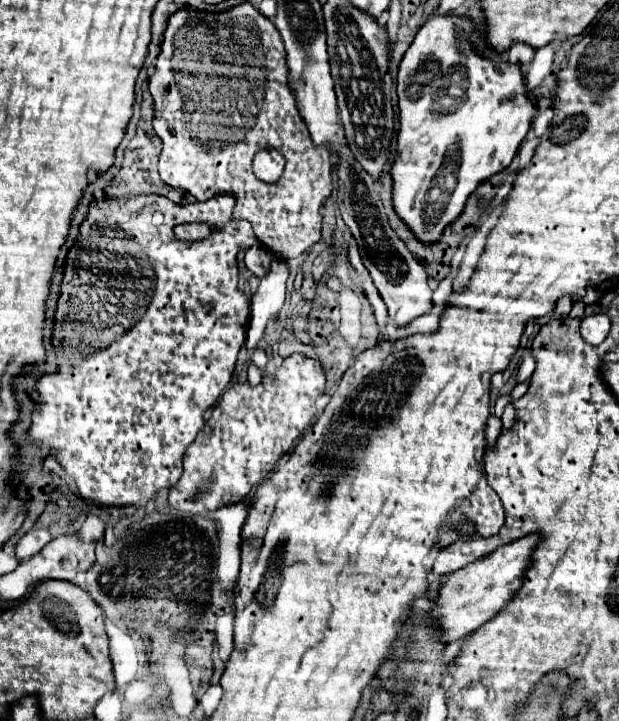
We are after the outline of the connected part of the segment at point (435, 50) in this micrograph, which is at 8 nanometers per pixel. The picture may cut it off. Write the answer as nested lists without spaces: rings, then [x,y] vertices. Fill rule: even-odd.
[[[451,12],[431,14],[399,64],[397,94],[401,126],[397,136],[399,156],[391,168],[393,206],[401,220],[409,224],[409,228],[423,242],[437,240],[445,224],[451,224],[463,212],[465,200],[477,188],[477,184],[511,164],[537,114],[537,102],[527,90],[521,64],[497,64],[491,58],[479,54],[469,42],[469,36],[465,32],[461,34],[461,24],[463,30],[475,28],[473,20],[465,16],[455,16]],[[459,36],[465,36],[465,40],[461,42]]]

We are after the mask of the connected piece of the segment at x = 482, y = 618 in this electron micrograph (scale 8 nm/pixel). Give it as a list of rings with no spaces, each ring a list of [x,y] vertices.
[[[539,534],[523,536],[467,564],[463,570],[457,570],[447,576],[433,608],[433,620],[437,620],[443,630],[443,642],[455,642],[463,638],[467,632],[477,630],[479,626],[489,622],[515,596],[515,592],[523,584],[525,572],[533,562],[533,552],[539,546],[539,542]]]

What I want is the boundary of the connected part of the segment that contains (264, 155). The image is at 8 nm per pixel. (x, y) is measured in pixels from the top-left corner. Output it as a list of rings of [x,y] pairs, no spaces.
[[[263,150],[253,159],[253,170],[257,170],[257,176],[263,182],[277,182],[283,174],[285,158],[277,150]]]

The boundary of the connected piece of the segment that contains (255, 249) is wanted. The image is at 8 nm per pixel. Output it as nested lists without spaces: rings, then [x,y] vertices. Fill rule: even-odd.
[[[255,244],[251,246],[247,252],[245,252],[245,266],[255,274],[255,276],[263,276],[269,268],[269,262],[273,260],[273,252],[269,252],[267,248],[261,248],[261,244]]]

